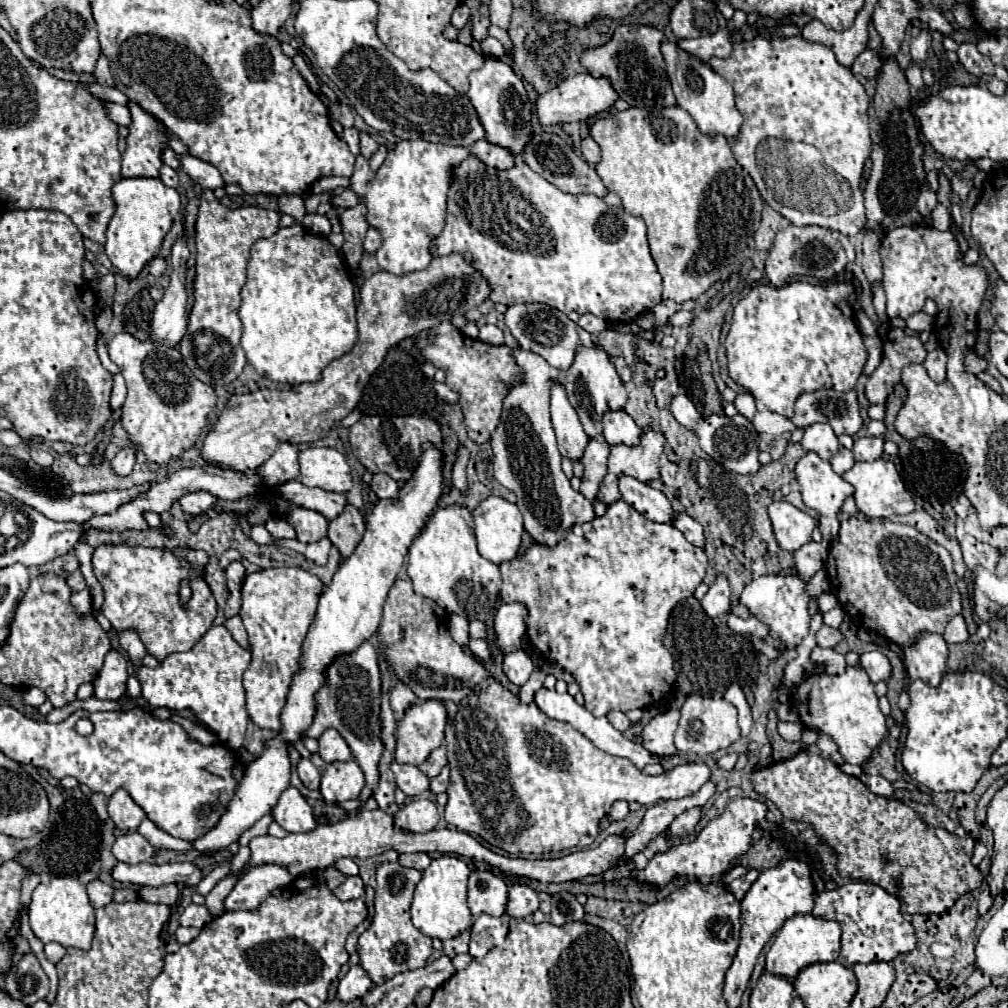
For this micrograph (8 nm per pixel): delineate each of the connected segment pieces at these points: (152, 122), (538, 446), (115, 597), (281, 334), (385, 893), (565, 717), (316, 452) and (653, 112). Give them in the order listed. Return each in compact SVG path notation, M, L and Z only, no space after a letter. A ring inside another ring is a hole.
M128 101L132 123L128 125L122 177L160 177L162 151L168 149L168 129L138 103Z
M514 349L514 357L524 371L524 383L512 387L506 395L500 425L490 441L494 449L494 477L516 493L524 527L536 543L554 545L564 539L572 525L592 521L594 507L580 491L570 487L570 479L562 471L562 457L550 423L550 383L560 373L532 351Z
M126 545L98 547L92 555L92 567L94 567L96 579L100 581L100 585L106 591L104 593L104 617L112 623L112 627L116 631L136 629L140 633L140 639L146 645L148 653L158 659L164 659L176 651L192 649L202 639L202 633L206 633L206 629L210 629L210 625L212 625L212 617L208 617L208 615L194 617L194 611L216 611L216 601L214 601L208 585L200 577L206 561L208 561L208 555L204 551L192 551L192 549L166 551L166 549L146 549L146 547L126 547ZM184 577L190 579L190 585L192 585L192 599L188 603L188 609L182 609L178 603L178 587Z
M302 223L280 227L272 237L258 239L250 251L248 279L242 287L240 319L244 325L240 345L246 351L248 363L262 377L290 385L318 381L322 369L330 361L348 353L358 339L354 285L338 249L326 237L306 233Z
M382 863L376 871L376 899L374 899L374 919L370 927L358 939L360 965L366 969L374 985L382 985L382 979L390 979L398 973L420 969L426 965L432 953L432 941L422 931L418 931L410 921L410 903L416 883L422 873L416 869L402 867L398 863Z
M542 687L542 689L538 689L538 691L534 693L534 703L536 703L536 705L542 709L542 713L546 713L548 717L558 719L558 721L564 721L564 723L570 723L574 729L578 729L582 735L586 735L596 747L600 747L602 751L606 751L606 753L610 753L610 755L618 755L618 757L630 759L638 769L644 769L648 763L658 763L658 761L660 761L656 755L648 753L640 743L634 743L634 741L626 739L618 729L614 729L614 727L608 723L606 717L594 717L584 705L578 705L578 703L574 701L574 697L570 697L568 693L560 695L560 693L556 693L556 691L550 691L550 689Z
M306 447L300 451L298 481L306 487L320 487L336 493L352 489L352 475L344 455L330 447Z
M678 105L674 107L664 107L664 109L638 109L638 107L630 107L626 111L616 111L604 119L598 119L592 127L590 127L590 137L600 145L602 149L602 161L596 165L596 171L600 175L600 179L604 181L604 185L612 191L616 191L622 199L622 207L626 213L630 215L638 215L644 219L646 227L648 227L648 241L650 241L650 251L652 251L652 259L656 261L656 267L662 275L664 281L664 299L672 299L676 303L684 303L688 299L698 299L706 289L710 289L716 281L726 279L732 271L732 265L738 263L744 257L744 251L748 249L748 243L752 241L758 223L760 223L760 211L762 211L762 197L754 185L754 181L750 179L750 175L738 165L738 161L734 159L730 141L722 135L718 137L706 137L696 125L694 119Z

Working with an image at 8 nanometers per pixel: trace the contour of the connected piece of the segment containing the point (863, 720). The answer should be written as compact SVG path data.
M846 667L842 675L810 675L796 687L792 709L808 729L832 737L832 741L838 745L838 753L850 765L862 765L888 731L886 717L878 709L874 683L866 675L866 671L858 667Z

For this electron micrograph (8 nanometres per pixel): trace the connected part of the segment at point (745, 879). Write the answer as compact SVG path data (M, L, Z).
M748 869L746 875L734 879L734 881L728 885L728 887L730 887L730 893L732 893L738 901L742 901L742 897L746 895L746 891L750 889L750 885L752 885L756 879L758 879L758 871L756 871L756 869Z

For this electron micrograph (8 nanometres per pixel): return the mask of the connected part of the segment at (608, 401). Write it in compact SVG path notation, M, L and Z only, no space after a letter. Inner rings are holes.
M580 345L576 349L576 359L572 367L562 375L562 385L568 393L568 399L572 407L578 411L578 417L582 421L582 427L588 437L598 437L602 433L602 413L608 409L622 409L626 403L626 391L624 383L612 363L612 357L598 345Z

